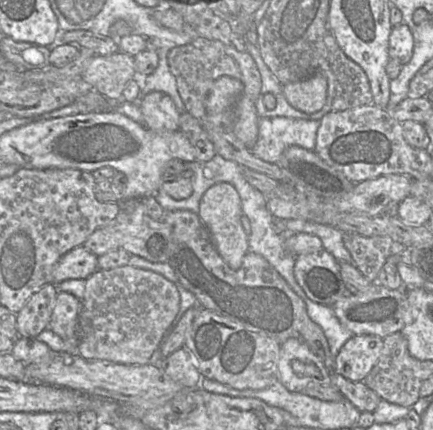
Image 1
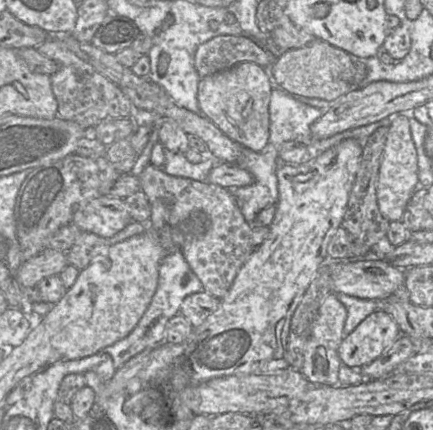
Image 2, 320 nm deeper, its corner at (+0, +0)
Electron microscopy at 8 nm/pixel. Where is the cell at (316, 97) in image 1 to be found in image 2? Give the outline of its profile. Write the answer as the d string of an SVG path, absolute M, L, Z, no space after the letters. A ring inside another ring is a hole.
M318 38L303 47L286 51L273 61L271 70L277 84L291 95L301 95L334 102L354 89L355 68L350 54Z

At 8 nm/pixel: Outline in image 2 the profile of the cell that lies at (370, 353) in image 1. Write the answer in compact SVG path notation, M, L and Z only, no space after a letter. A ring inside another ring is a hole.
M379 308L343 338L338 349L341 364L360 369L381 356L400 335L392 316Z

